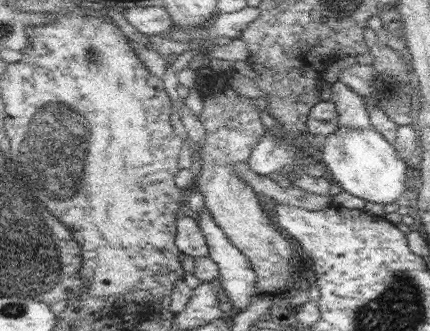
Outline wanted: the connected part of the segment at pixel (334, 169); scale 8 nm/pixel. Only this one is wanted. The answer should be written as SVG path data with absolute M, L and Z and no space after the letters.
M371 127L369 129L345 129L338 128L335 133L326 137L320 161L326 166L328 176L334 183L340 184L345 191L348 191L355 197L364 199L366 202L373 203L393 203L403 200L406 183L406 161L398 155L396 146L389 143L381 132Z

